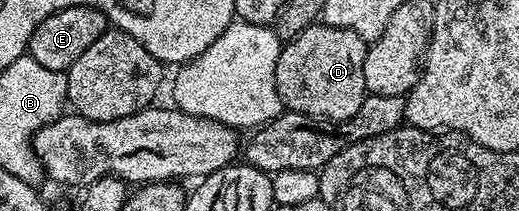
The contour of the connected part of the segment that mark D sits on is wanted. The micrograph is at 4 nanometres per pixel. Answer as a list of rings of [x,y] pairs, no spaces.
[[[322,23],[310,25],[305,31],[294,34],[288,41],[282,46],[276,67],[276,89],[282,104],[290,112],[304,113],[325,121],[344,121],[357,115],[357,111],[361,111],[361,103],[369,96],[365,87],[365,55],[369,48],[368,42],[363,41],[357,31]]]

